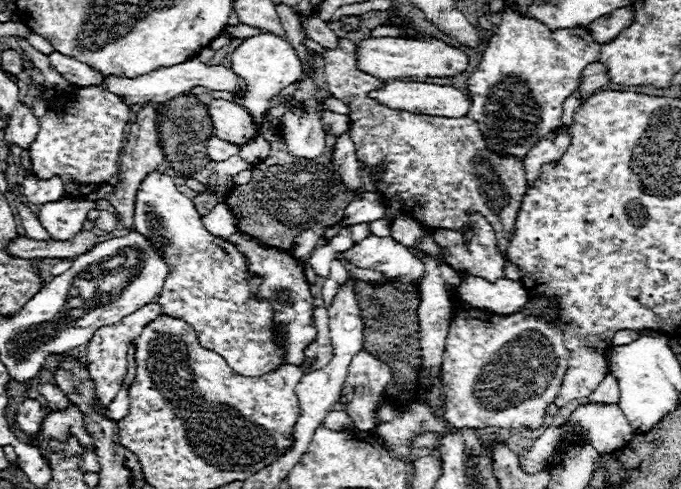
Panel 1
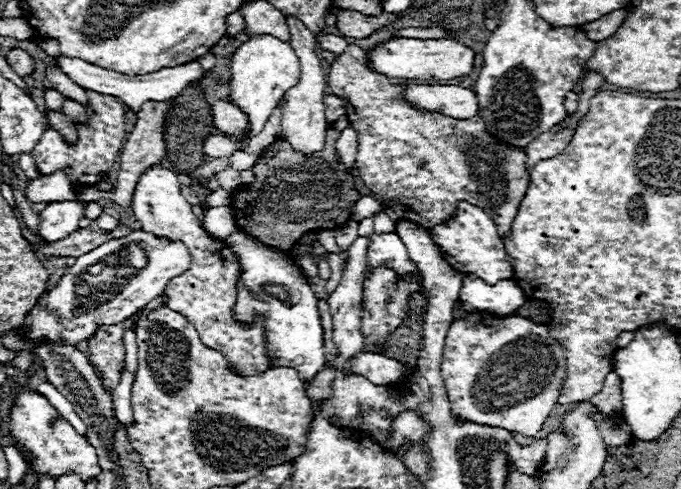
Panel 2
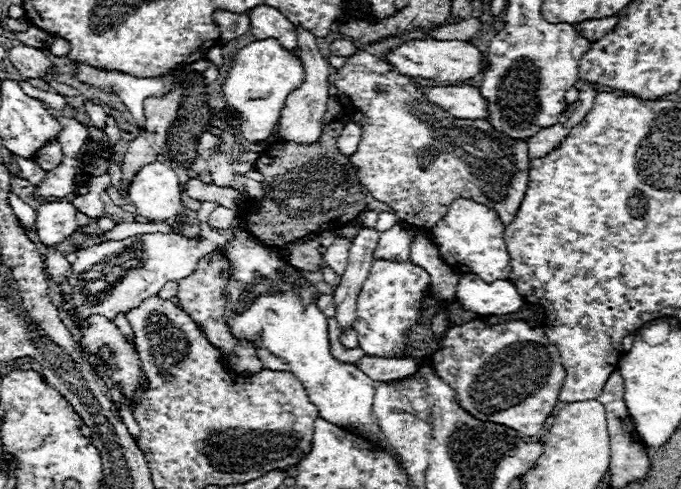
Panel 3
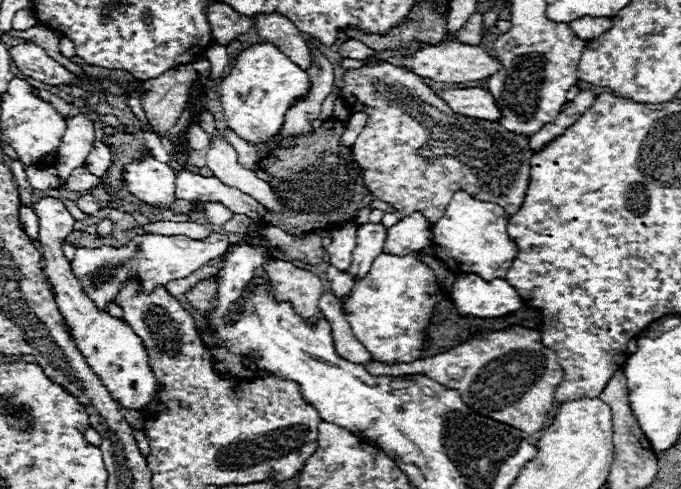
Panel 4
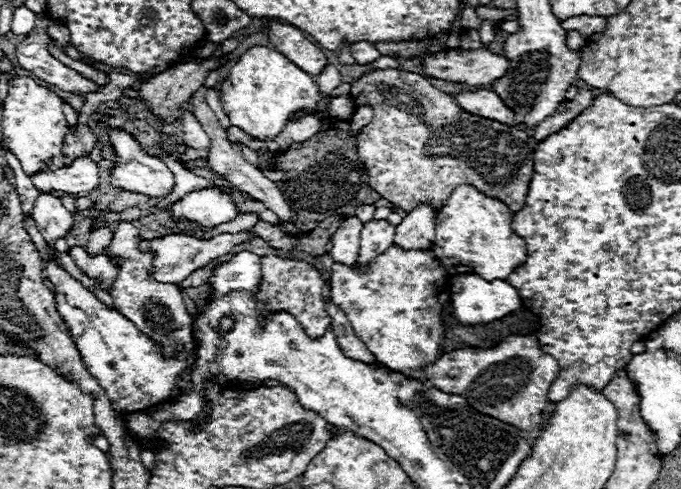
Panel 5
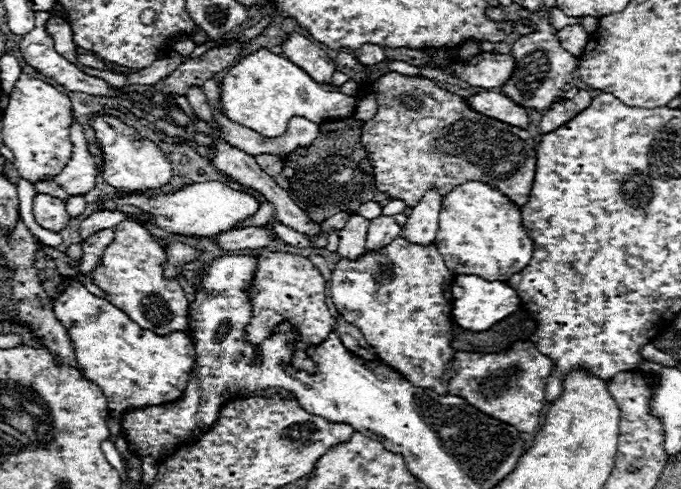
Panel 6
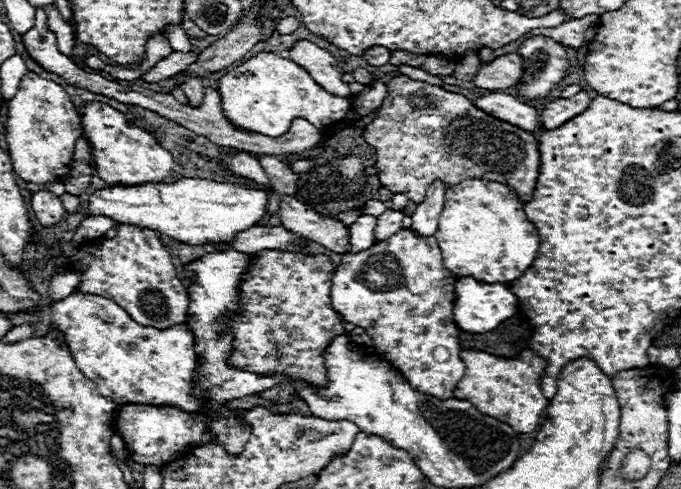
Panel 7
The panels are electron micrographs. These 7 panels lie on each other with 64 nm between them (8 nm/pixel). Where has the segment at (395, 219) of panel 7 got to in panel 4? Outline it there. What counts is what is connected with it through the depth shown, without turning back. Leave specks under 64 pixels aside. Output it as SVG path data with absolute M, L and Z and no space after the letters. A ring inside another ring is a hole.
M368 222L368 224L362 224L358 228L356 252L352 254L352 264L348 268L356 278L366 276L366 272L370 270L374 258L384 252L386 234L388 234L388 228L382 226L382 224Z

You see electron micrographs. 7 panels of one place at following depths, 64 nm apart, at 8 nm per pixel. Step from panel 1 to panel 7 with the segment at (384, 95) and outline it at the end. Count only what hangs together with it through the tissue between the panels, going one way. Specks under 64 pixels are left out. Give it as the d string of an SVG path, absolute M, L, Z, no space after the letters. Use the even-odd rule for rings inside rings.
M494 92L478 98L476 102L478 102L478 108L484 108L484 112L488 112L490 116L516 124L520 128L528 128L528 132L536 132L538 128L542 128L538 110L526 102L520 102L516 96Z

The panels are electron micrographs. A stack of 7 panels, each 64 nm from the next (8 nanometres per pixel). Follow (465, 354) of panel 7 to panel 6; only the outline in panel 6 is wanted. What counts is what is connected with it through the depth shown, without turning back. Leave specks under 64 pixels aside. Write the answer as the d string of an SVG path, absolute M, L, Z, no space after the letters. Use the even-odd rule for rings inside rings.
M516 342L500 354L456 352L456 378L450 380L450 394L456 394L476 406L480 412L494 416L520 432L534 432L540 426L542 408L546 406L544 388L552 372L552 360L536 350L532 342Z

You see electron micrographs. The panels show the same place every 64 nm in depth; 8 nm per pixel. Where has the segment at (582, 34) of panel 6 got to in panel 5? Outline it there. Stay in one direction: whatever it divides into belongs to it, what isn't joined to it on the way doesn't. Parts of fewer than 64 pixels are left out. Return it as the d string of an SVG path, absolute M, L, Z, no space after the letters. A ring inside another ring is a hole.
M568 30L566 40L568 40L568 48L570 48L570 50L582 50L582 46L584 46L584 42L586 42L586 38L584 38L578 30Z

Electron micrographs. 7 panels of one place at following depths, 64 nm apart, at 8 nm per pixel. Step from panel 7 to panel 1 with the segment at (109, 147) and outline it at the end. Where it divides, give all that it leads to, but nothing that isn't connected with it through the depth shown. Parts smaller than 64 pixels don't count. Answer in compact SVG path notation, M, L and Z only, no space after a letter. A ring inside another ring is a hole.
M154 170L140 184L140 188L136 192L136 202L134 202L134 226L140 234L148 236L152 240L152 244L160 244L160 248L164 250L166 256L176 256L176 252L180 252L180 256L176 256L176 268L172 268L172 272L168 274L164 292L160 294L160 298L156 298L156 302L162 306L164 314L180 316L184 322L192 324L200 344L208 350L220 352L220 356L224 356L228 366L242 376L260 376L260 374L272 372L284 364L282 348L276 342L276 330L272 324L274 308L270 306L268 300L256 298L260 280L248 278L246 260L236 250L234 244L212 236L204 228L202 216L198 214L194 202L188 200L182 192L178 192L178 186L174 184L174 180L168 174L160 174Z

